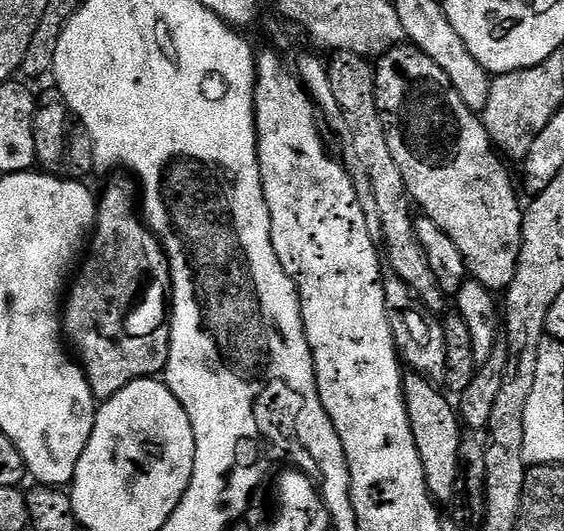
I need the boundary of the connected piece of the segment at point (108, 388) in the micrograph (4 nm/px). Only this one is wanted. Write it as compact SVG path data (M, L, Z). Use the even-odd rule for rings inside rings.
M129 177L126 178L116 179L97 199L96 225L92 231L94 254L85 255L86 263L84 258L81 263L82 271L79 272L78 279L77 274L73 279L64 302L65 337L72 350L74 345L73 353L85 370L88 384L98 400L111 398L116 392L141 378L161 375L170 355L170 260L166 257L161 242L150 233L149 226L140 217L135 183Z

